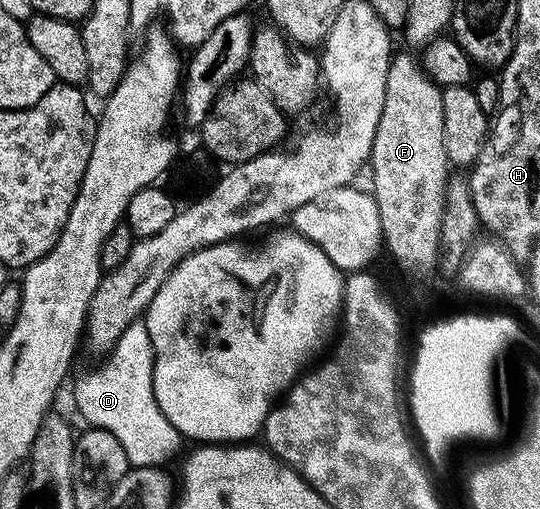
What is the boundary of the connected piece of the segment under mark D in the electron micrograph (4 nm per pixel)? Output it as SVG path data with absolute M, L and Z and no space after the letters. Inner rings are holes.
M143 320L132 322L107 354L106 363L86 373L74 385L74 405L91 428L108 431L119 440L133 468L161 466L182 443L178 429L169 423L156 403L155 349Z

